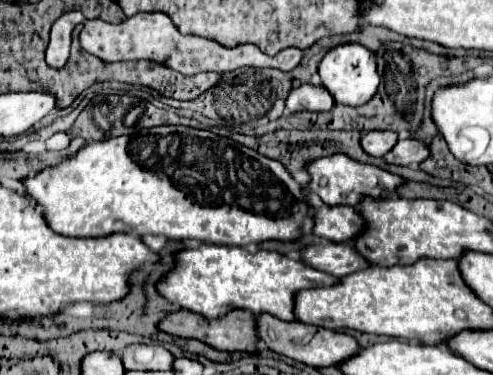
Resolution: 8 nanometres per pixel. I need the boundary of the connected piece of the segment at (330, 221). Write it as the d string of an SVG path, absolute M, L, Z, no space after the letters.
M349 205L313 207L313 221L313 233L335 243L351 241L351 235L359 231L359 215Z

